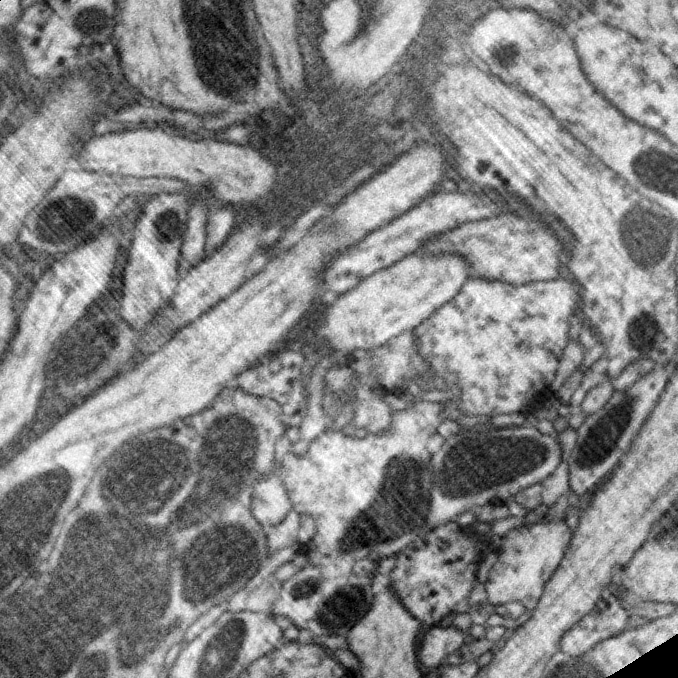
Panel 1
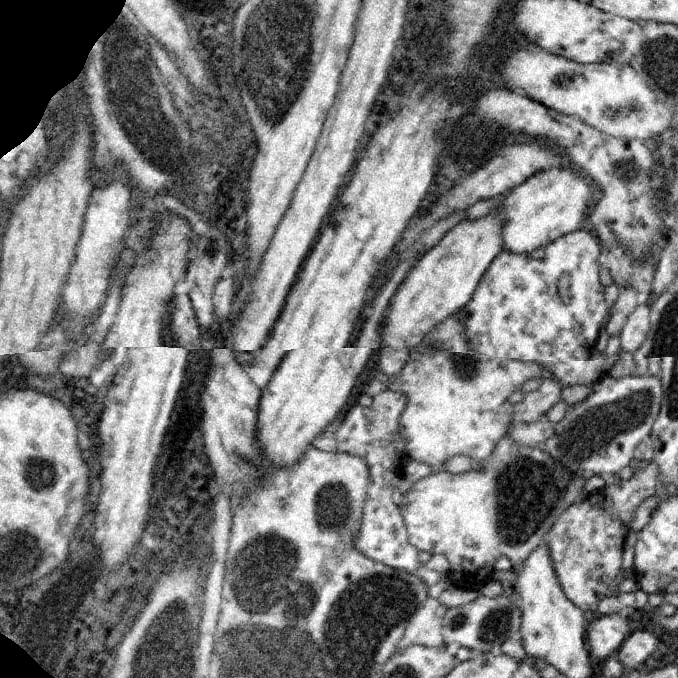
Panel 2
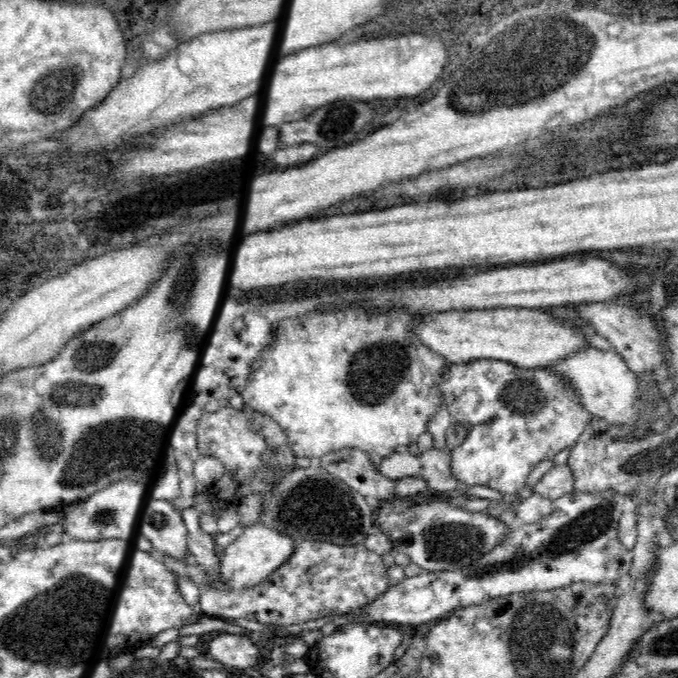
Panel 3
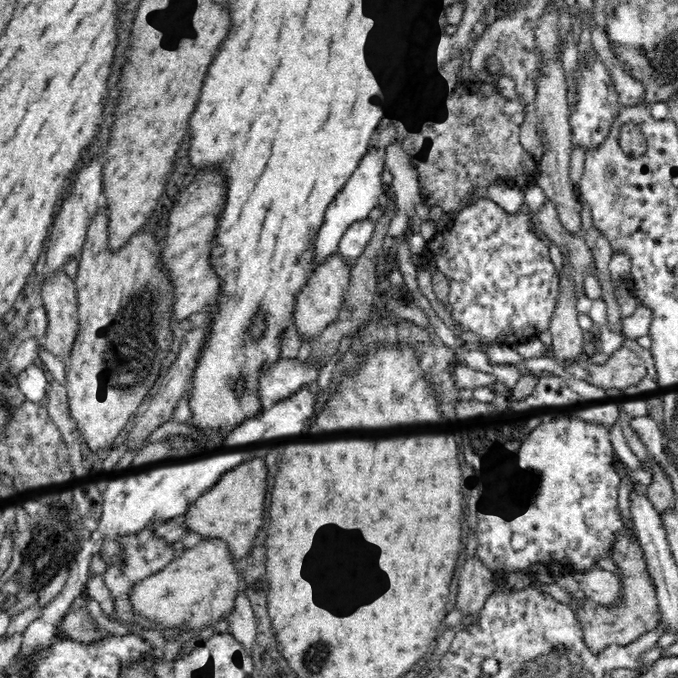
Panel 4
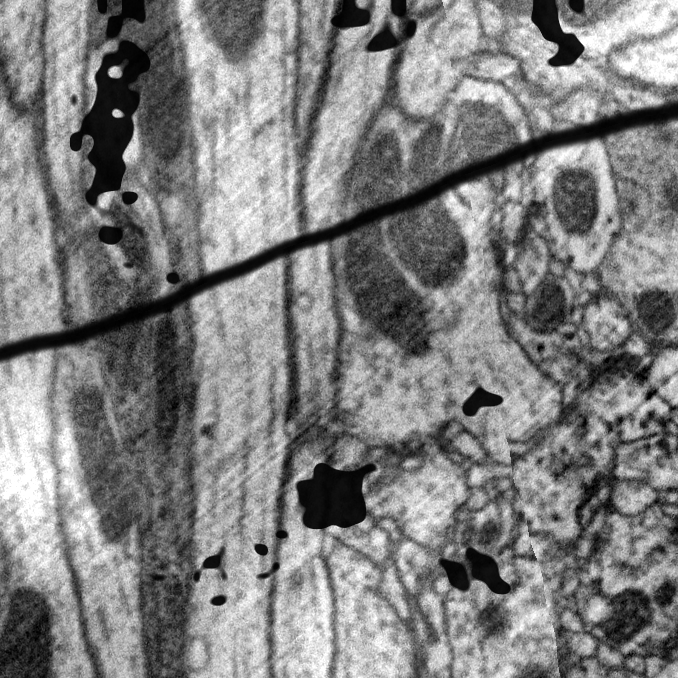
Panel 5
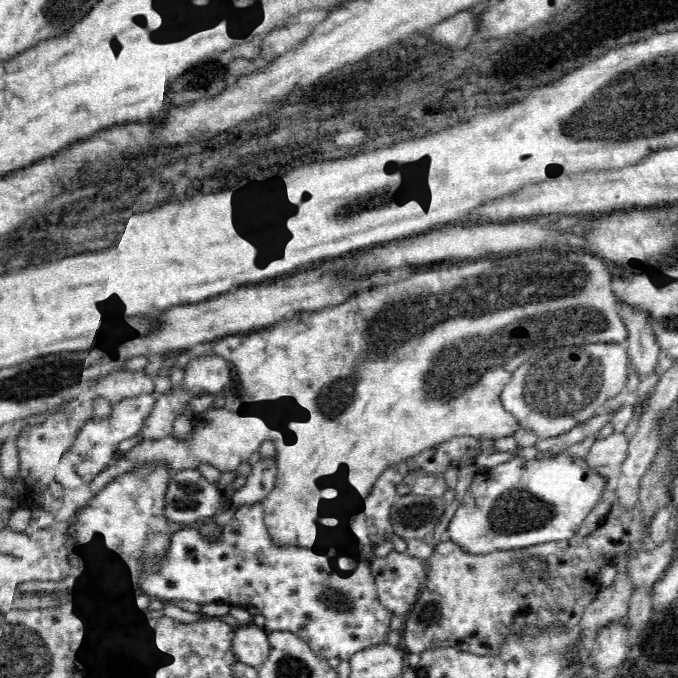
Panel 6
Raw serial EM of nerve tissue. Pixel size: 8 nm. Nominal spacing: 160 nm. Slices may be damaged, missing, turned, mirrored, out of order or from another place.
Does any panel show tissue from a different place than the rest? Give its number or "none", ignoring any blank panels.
4

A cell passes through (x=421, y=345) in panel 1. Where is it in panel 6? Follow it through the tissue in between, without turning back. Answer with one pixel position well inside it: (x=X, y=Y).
(x=552, y=393)

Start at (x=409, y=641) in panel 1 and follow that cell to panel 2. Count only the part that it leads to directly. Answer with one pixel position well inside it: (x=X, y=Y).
(x=552, y=628)

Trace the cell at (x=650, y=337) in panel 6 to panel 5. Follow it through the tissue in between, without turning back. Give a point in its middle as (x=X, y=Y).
(x=486, y=65)

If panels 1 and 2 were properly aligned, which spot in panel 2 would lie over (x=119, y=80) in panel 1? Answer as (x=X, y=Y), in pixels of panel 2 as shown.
(x=82, y=205)

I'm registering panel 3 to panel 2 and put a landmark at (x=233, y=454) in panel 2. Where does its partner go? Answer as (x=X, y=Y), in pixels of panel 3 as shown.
(x=187, y=251)

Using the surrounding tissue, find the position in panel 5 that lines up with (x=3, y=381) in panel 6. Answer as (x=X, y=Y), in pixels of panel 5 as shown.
(x=284, y=659)

